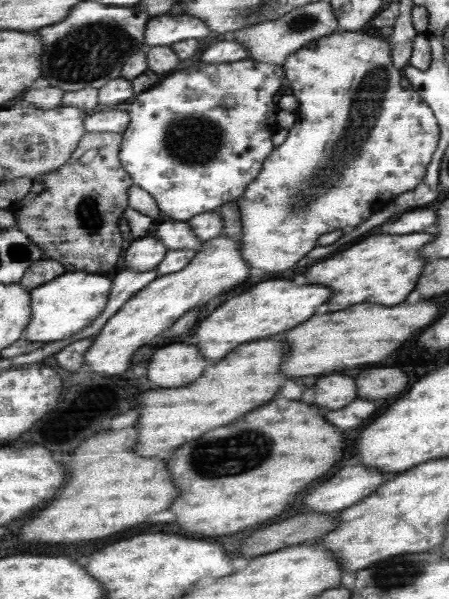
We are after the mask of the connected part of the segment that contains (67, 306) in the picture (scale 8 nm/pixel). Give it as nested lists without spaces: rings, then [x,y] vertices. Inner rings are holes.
[[[65,272],[65,274],[61,274],[51,282],[33,288],[33,290],[30,290],[30,302],[31,308],[35,310],[32,316],[32,318],[35,318],[35,322],[31,322],[31,330],[26,330],[27,338],[23,338],[23,340],[49,343],[69,338],[75,332],[79,333],[79,330],[83,330],[87,324],[91,325],[95,318],[102,316],[101,312],[106,312],[112,288],[114,288],[113,276],[87,274],[87,272]]]

